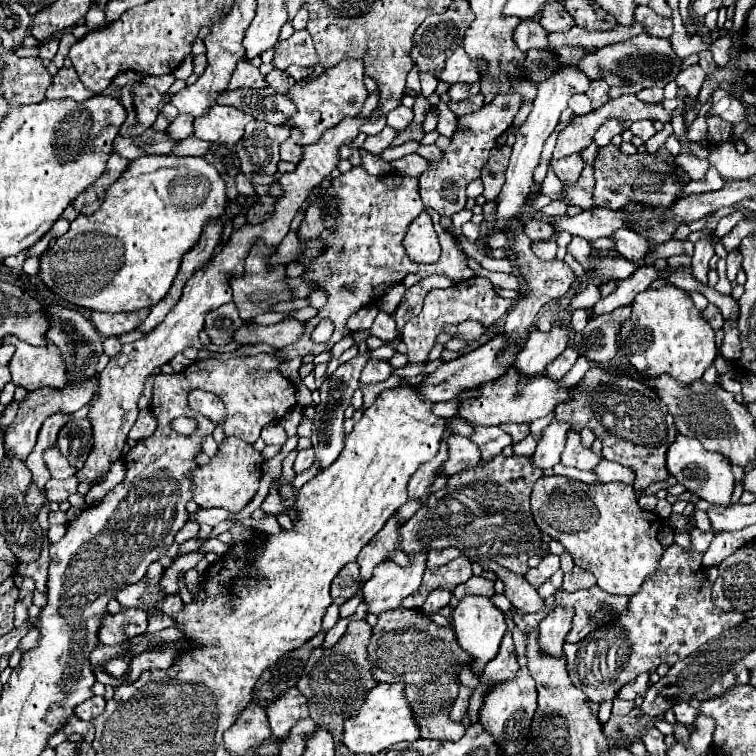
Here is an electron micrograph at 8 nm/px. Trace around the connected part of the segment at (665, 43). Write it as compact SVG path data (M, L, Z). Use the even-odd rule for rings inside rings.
M647 33L617 45L607 45L597 53L587 53L587 57L581 61L581 71L589 75L591 81L599 79L599 73L607 69L615 75L629 77L631 83L643 83L643 87L665 87L679 75L679 67L681 67L681 59L675 55L671 41Z

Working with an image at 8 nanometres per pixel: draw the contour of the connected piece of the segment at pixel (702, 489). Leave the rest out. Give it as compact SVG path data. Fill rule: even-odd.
M679 435L677 441L669 447L667 469L681 485L687 487L687 491L695 493L699 499L705 499L705 501L709 501L713 505L723 505L723 507L731 505L735 477L731 473L729 459L723 457L721 453L711 453L699 441L693 441L691 437Z

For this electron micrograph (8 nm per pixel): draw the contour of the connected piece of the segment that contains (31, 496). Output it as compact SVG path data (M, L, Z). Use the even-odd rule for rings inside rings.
M29 485L27 493L25 493L25 503L27 503L27 511L35 513L41 507L41 501L45 501L45 493L33 489L33 485Z

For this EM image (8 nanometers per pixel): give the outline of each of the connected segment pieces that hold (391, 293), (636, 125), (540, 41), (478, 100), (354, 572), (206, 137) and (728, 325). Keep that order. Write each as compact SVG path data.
M403 283L393 285L393 287L381 297L381 305L379 305L379 307L381 307L383 311L387 311L387 313L393 313L393 311L397 309L397 305L401 303L403 295L405 295L405 285L403 285Z
M649 120L633 122L629 129L635 136L642 139L643 142L646 142L656 134L656 130Z
M533 19L521 21L517 27L517 45L521 51L529 51L529 49L545 51L547 49L547 31L541 29L541 25Z
M477 93L473 97L467 97L467 99L461 99L461 101L449 101L447 107L455 113L455 115L467 115L467 113L473 113L477 109L481 109L483 105L483 95Z
M347 563L331 583L333 603L343 605L345 599L353 597L353 593L357 593L359 587L361 587L361 583L359 583L359 565L357 563Z
M213 105L205 115L195 119L195 137L211 143L235 145L241 139L249 119L251 117L247 113L241 113L235 107Z
M725 321L723 325L725 331L725 339L723 339L723 347L721 347L721 355L727 361L737 361L741 357L741 343L739 343L739 331L737 331L737 321Z

